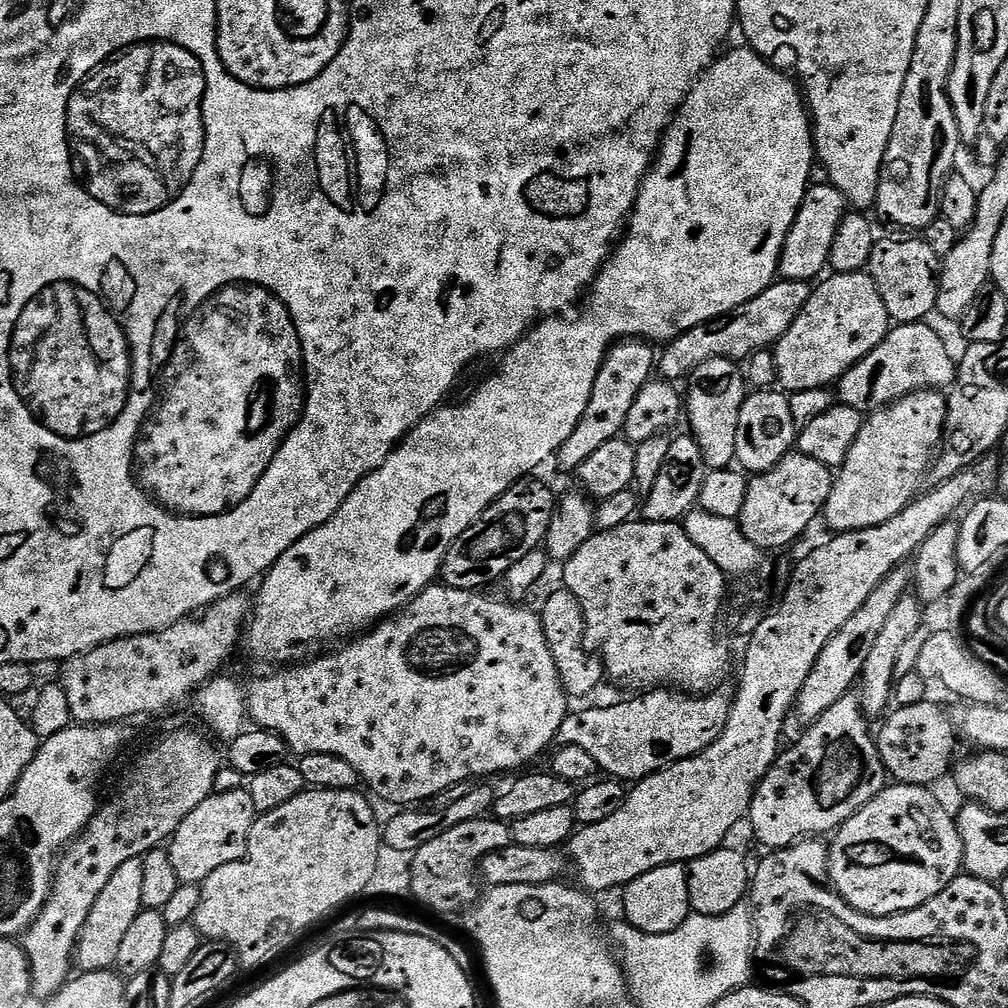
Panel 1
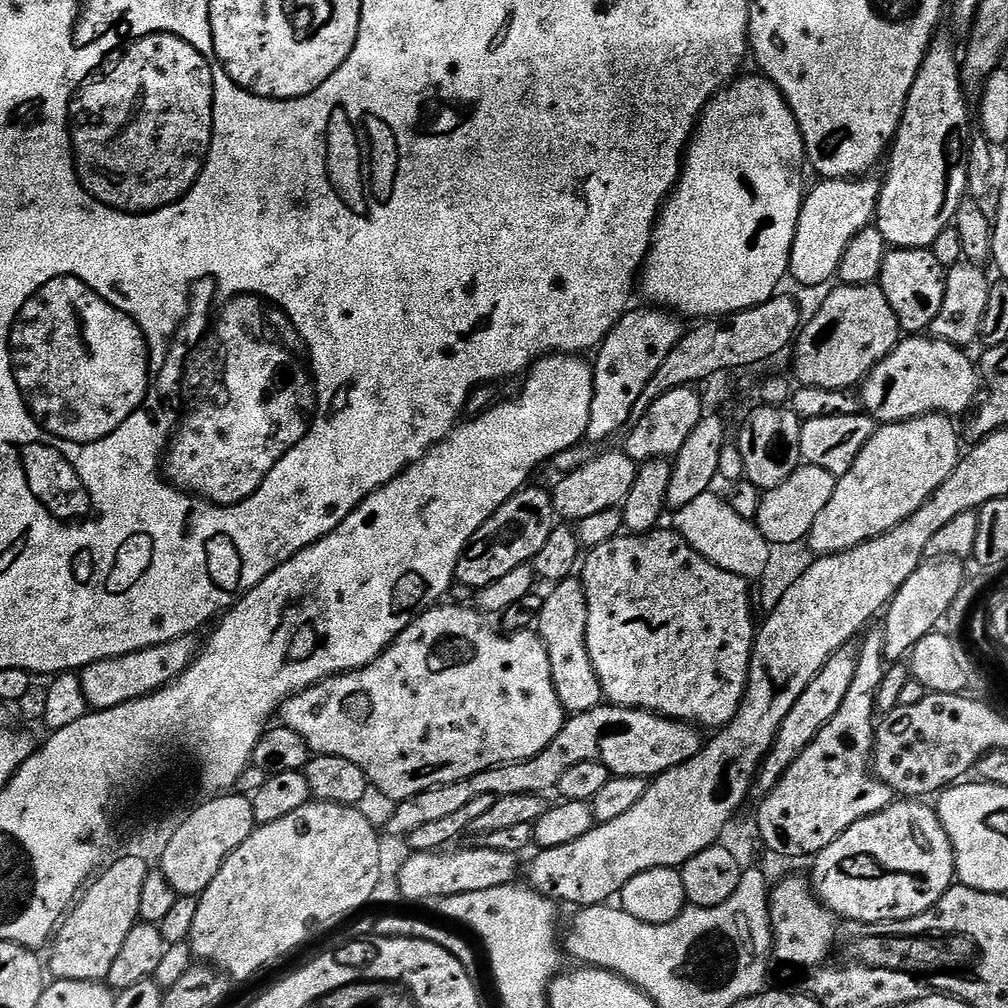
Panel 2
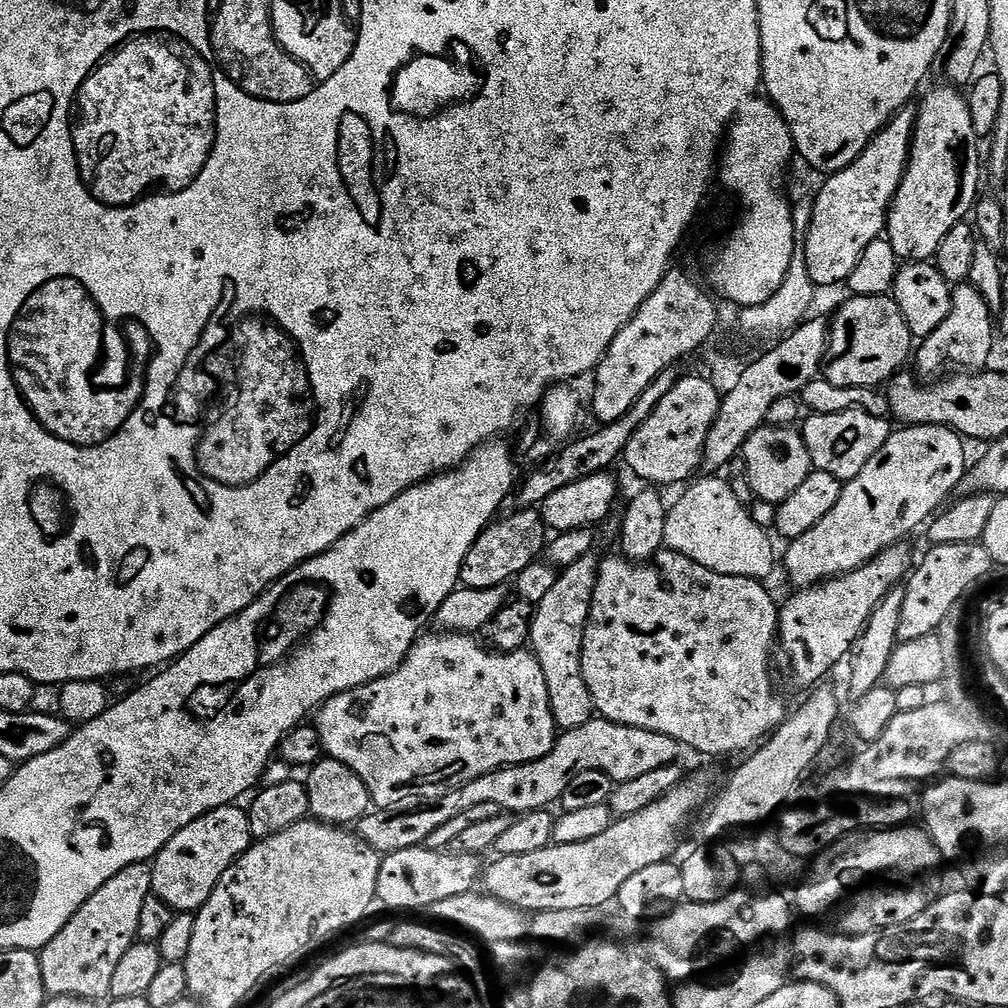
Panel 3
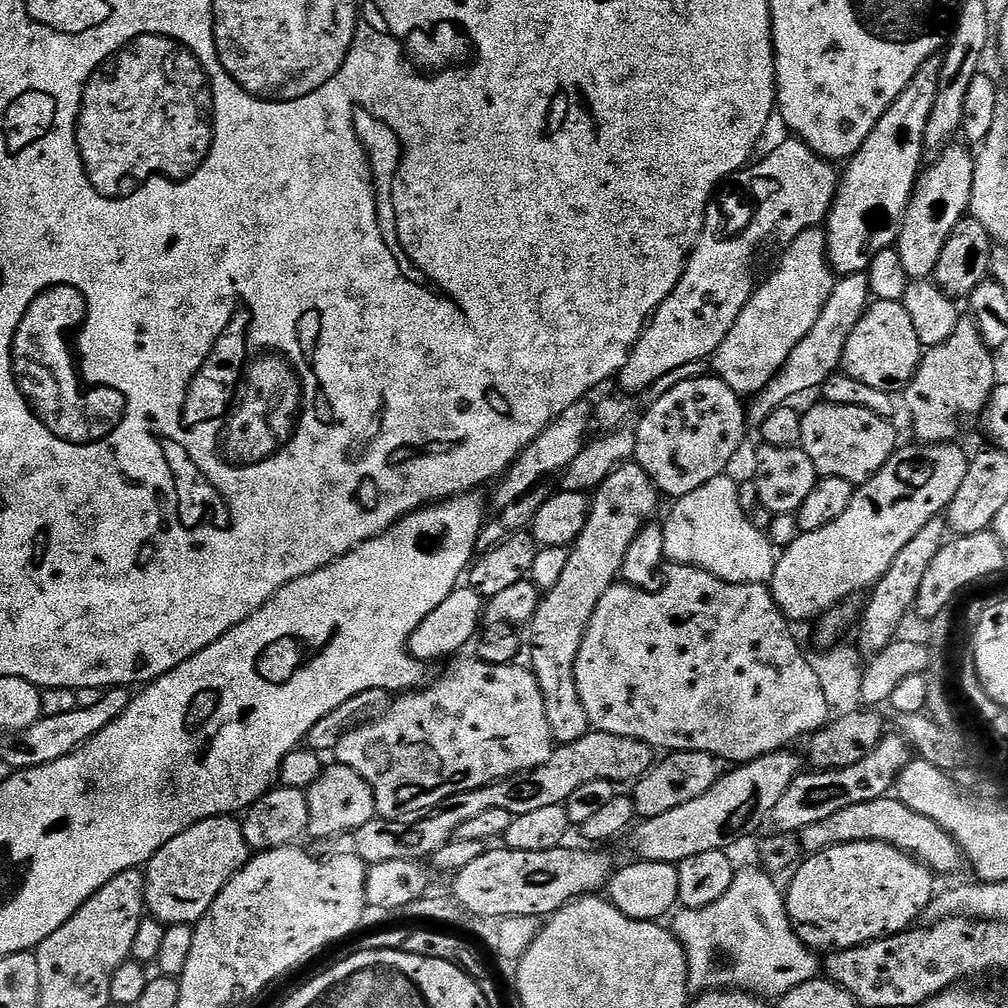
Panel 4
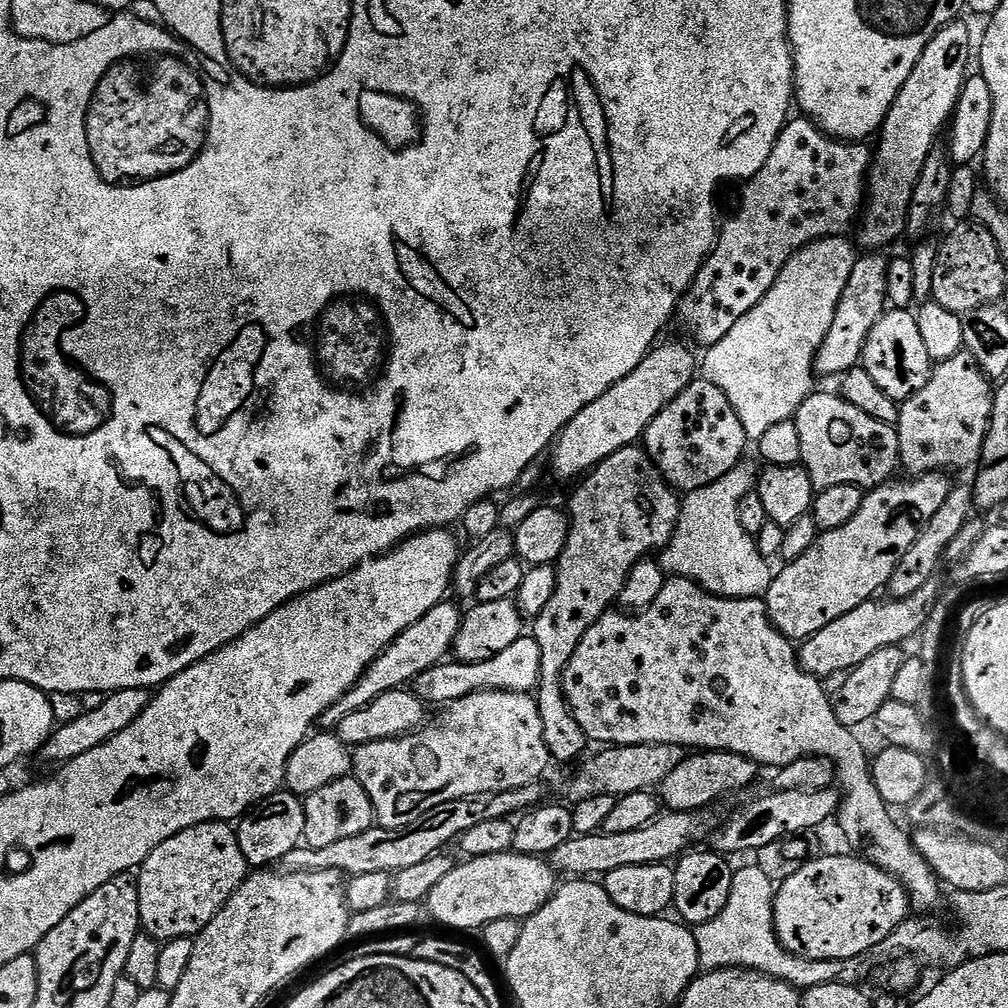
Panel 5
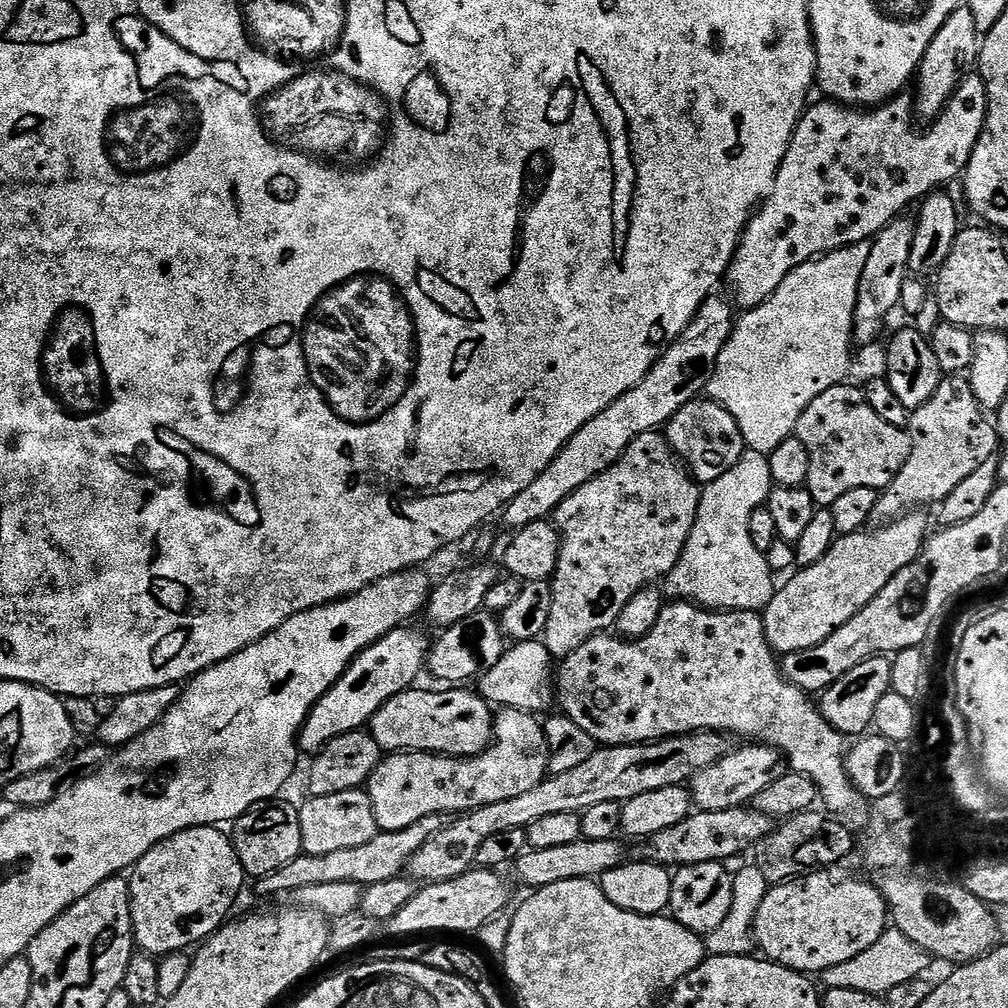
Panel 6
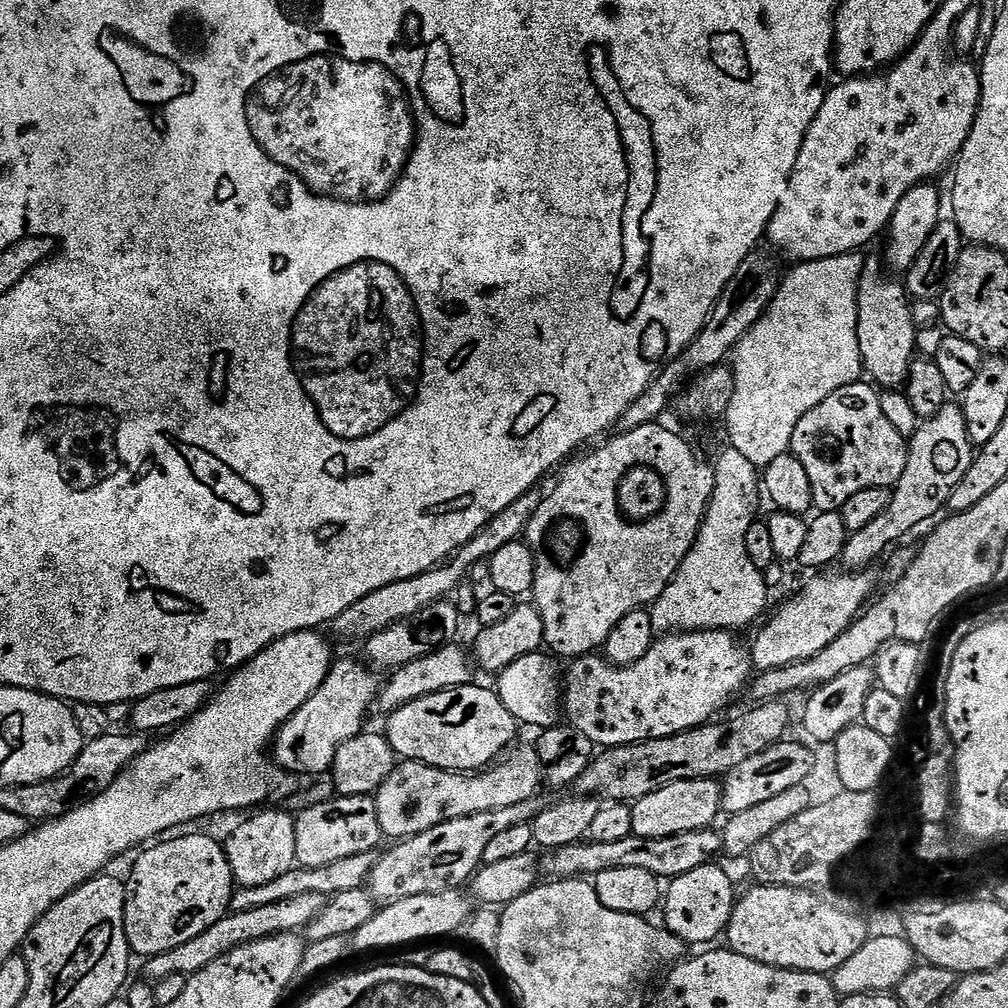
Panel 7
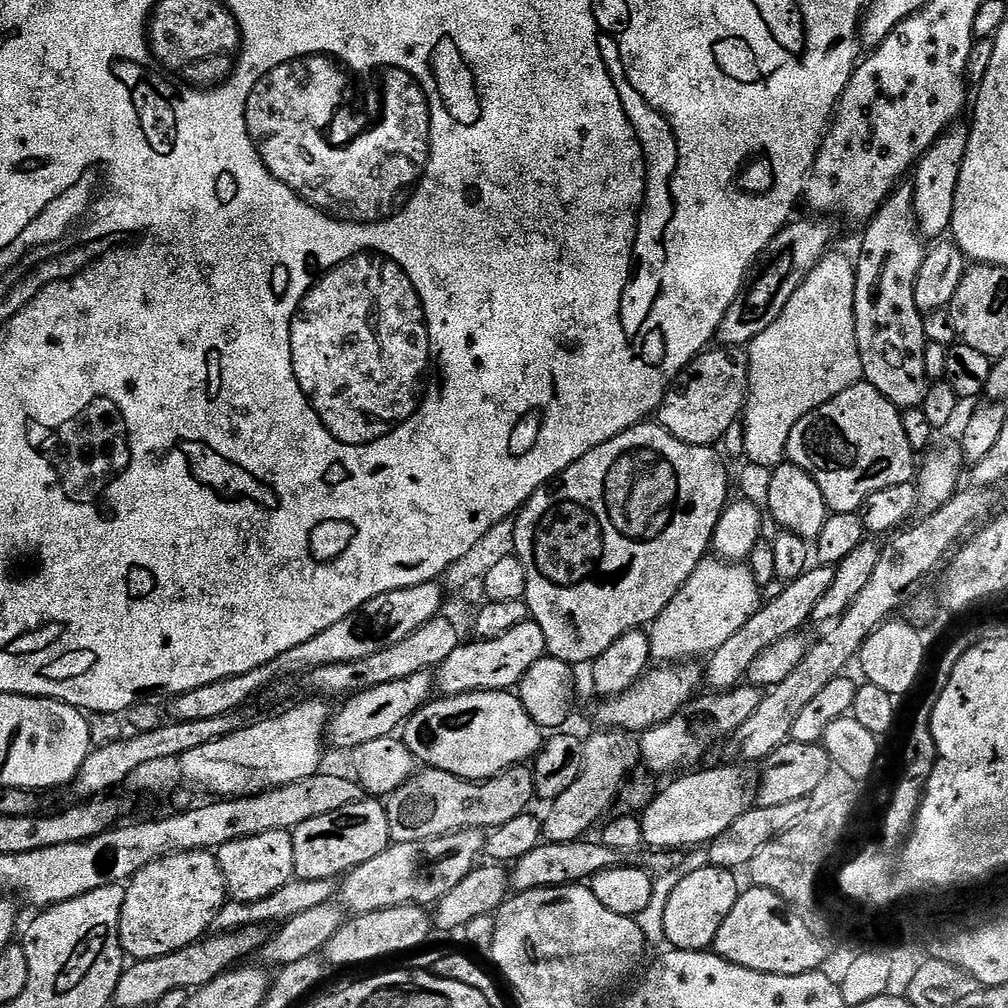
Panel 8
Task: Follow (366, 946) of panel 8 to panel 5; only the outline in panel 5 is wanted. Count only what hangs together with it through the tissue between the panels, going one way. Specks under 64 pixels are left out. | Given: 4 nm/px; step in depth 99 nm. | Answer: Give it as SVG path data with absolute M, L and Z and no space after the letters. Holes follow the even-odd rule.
M503 852L490 856L474 856L457 863L430 890L426 912L440 924L468 932L471 928L483 930L498 918L525 921L533 916L551 898L558 887L558 876L551 863L539 856L524 856L521 852Z

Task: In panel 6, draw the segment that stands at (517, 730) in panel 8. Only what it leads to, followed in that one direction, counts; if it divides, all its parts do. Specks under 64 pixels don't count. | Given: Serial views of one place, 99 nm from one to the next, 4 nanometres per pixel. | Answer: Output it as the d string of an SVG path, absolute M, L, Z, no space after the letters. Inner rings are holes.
M413 686L407 692L398 694L386 702L370 721L370 735L381 753L430 752L440 758L475 758L492 743L493 709L475 691L444 690L448 692L423 692L420 686Z

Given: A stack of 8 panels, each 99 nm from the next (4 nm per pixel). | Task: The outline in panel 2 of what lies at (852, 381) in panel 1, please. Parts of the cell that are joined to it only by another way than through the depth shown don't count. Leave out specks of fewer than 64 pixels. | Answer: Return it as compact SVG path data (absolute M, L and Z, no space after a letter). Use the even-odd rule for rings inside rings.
M912 334L901 339L896 349L875 364L863 384L859 385L863 411L877 425L897 424L929 416L931 412L959 418L968 407L971 409L977 403L976 391L982 388L977 365L964 352L967 351L963 347L928 334Z

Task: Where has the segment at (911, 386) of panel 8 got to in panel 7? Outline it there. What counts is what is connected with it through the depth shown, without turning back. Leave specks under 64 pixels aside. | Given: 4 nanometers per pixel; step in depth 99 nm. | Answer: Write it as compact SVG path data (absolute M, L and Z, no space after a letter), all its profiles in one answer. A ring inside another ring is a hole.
M869 255L865 259L858 286L858 346L867 379L881 389L900 390L905 387L908 371L917 355L918 329L911 320L912 305L905 285L891 278L896 279L886 271L881 257L879 260Z

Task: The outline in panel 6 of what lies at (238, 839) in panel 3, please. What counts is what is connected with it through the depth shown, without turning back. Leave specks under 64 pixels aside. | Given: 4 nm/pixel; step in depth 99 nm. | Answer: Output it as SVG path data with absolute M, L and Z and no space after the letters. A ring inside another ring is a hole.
M216 826L182 830L154 846L131 869L128 889L132 899L132 938L141 953L163 958L172 952L191 949L223 928L233 915L232 907L244 888L246 873L236 853L235 843L230 839L229 833L227 836L224 832L227 831Z

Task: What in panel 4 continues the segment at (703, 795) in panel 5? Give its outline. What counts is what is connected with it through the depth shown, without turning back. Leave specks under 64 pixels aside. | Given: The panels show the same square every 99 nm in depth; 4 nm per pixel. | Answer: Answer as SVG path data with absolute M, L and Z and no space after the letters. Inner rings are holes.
M669 752L663 758L665 760L657 759L647 774L635 781L633 788L636 789L631 789L632 805L640 820L658 818L658 814L666 814L666 810L674 810L674 806L702 798L722 775L721 761L705 752Z

